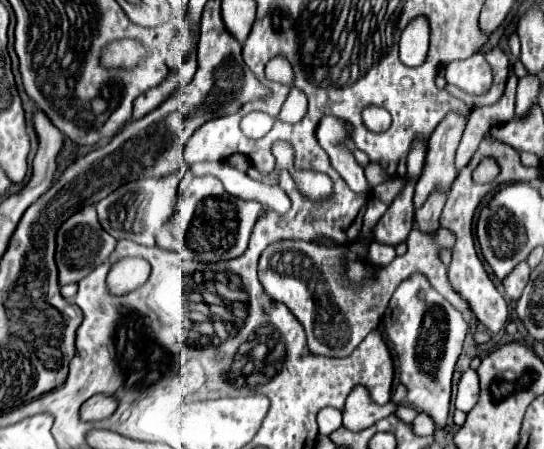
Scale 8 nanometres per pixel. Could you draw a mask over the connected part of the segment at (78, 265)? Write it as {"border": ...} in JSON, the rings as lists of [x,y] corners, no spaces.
{"border":[[[87,206],[83,210],[79,210],[77,214],[73,214],[69,220],[63,222],[63,226],[57,232],[57,250],[55,250],[55,264],[59,270],[59,284],[71,284],[71,282],[79,282],[83,276],[87,276],[97,264],[103,264],[109,254],[115,250],[115,238],[109,236],[99,220],[97,220],[97,212],[95,206]]]}

